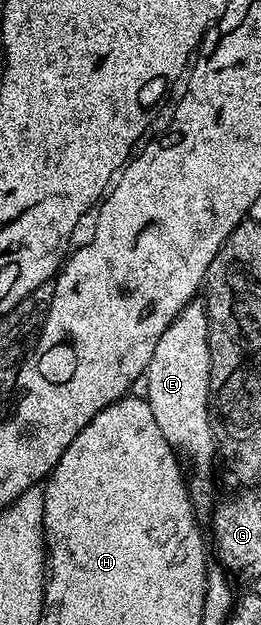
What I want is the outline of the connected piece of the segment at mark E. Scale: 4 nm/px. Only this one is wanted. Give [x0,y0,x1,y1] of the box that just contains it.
[144,301,219,517]

